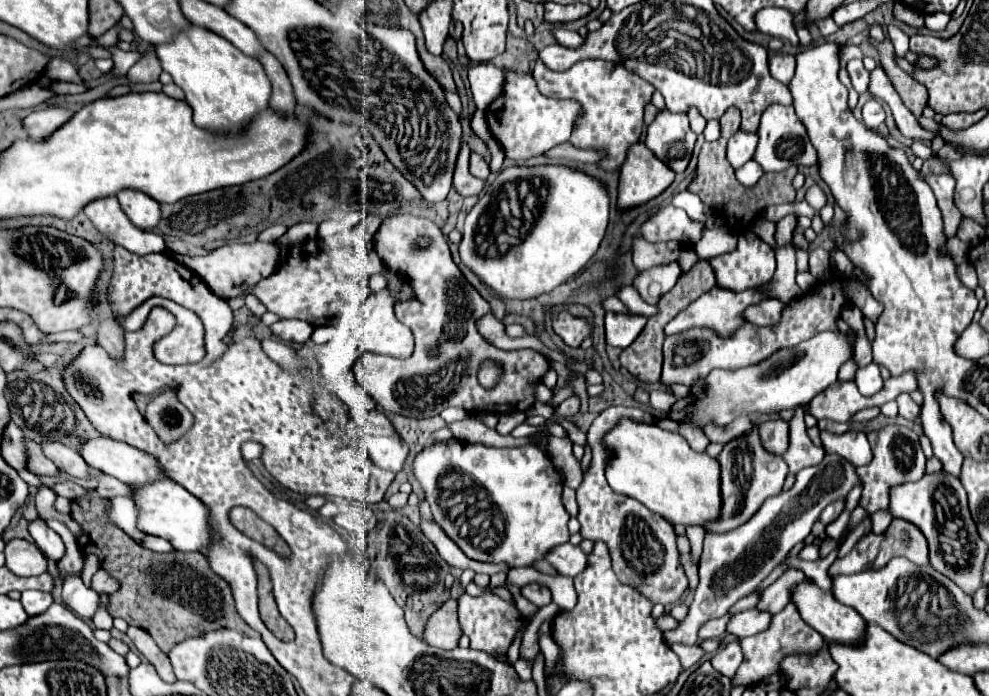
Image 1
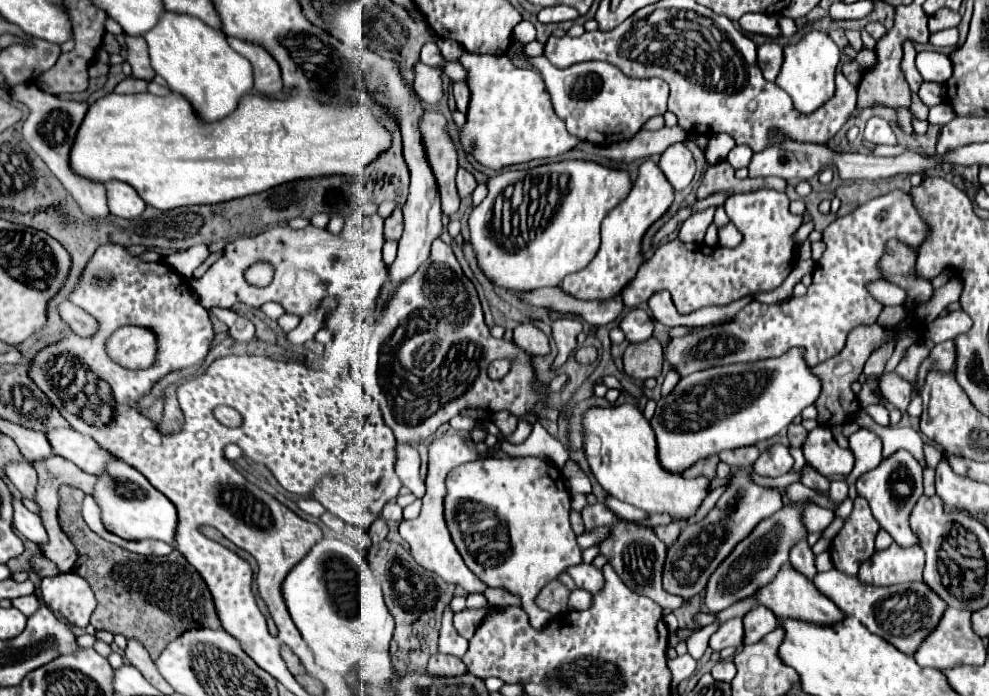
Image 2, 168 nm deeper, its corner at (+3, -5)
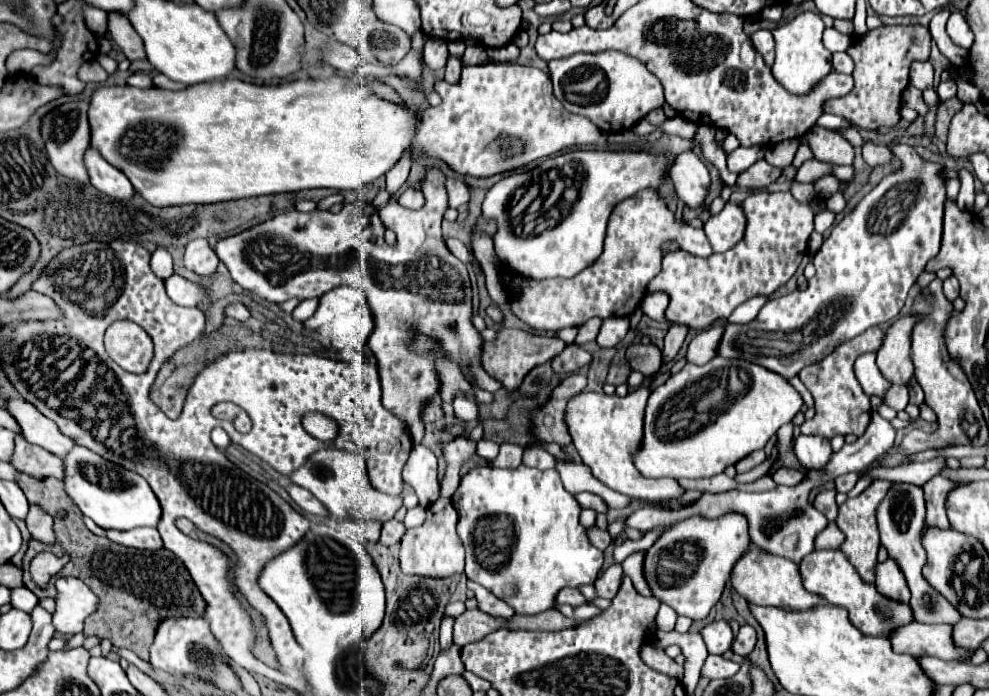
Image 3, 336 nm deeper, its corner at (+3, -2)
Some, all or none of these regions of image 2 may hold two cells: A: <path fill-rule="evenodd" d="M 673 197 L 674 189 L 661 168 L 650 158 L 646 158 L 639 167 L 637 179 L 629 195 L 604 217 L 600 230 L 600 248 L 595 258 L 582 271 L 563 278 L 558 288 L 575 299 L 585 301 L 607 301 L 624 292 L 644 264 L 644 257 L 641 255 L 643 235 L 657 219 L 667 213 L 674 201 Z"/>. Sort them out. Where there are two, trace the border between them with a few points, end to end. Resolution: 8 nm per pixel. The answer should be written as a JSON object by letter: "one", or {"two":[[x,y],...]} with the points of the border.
{"A":"one"}

